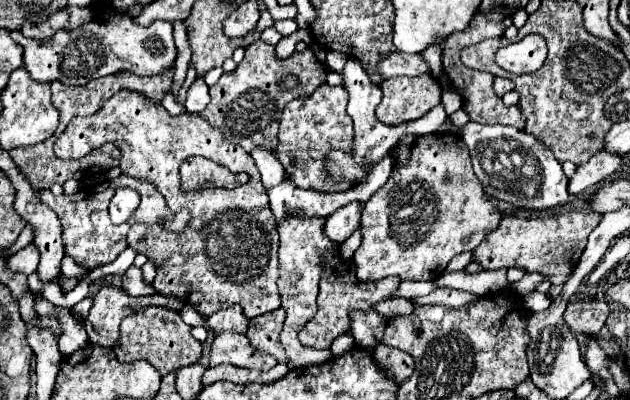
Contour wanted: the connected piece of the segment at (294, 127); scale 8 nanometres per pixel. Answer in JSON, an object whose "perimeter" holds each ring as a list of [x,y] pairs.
{"perimeter":[[[322,85],[320,89],[316,89],[316,93],[304,97],[298,97],[294,101],[290,101],[284,111],[282,111],[282,121],[280,121],[280,129],[278,129],[278,159],[284,165],[284,169],[288,173],[292,173],[294,183],[302,189],[316,189],[316,191],[324,191],[324,193],[332,193],[332,191],[346,191],[350,189],[348,181],[340,181],[334,183],[332,177],[324,171],[324,157],[332,151],[332,149],[350,149],[352,145],[352,119],[346,113],[346,105],[348,105],[348,93],[342,87],[330,87],[330,85]]]}

